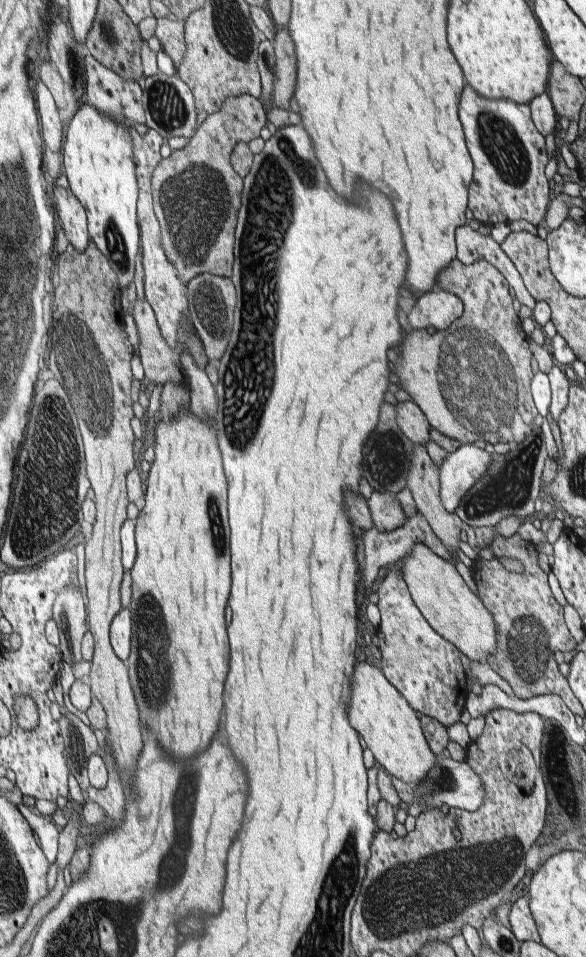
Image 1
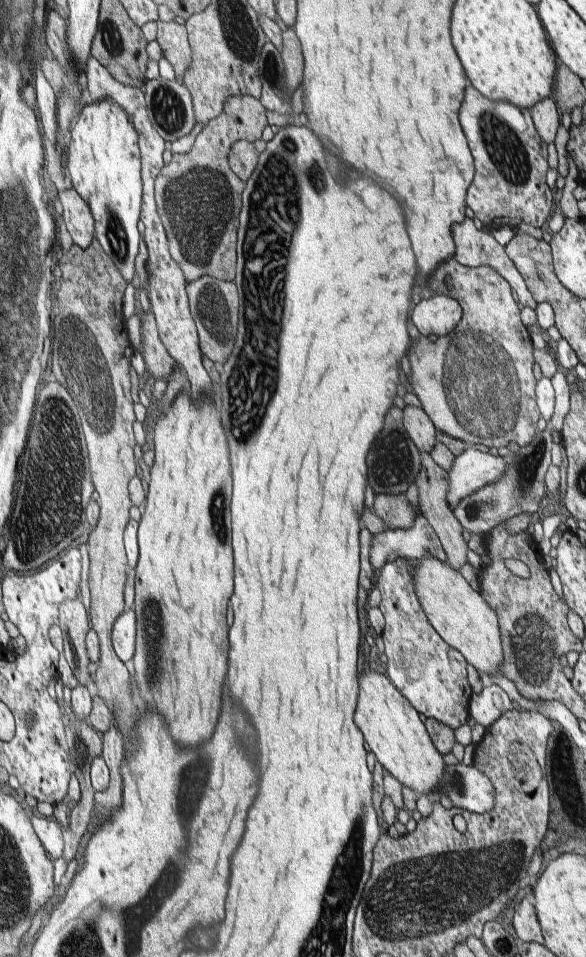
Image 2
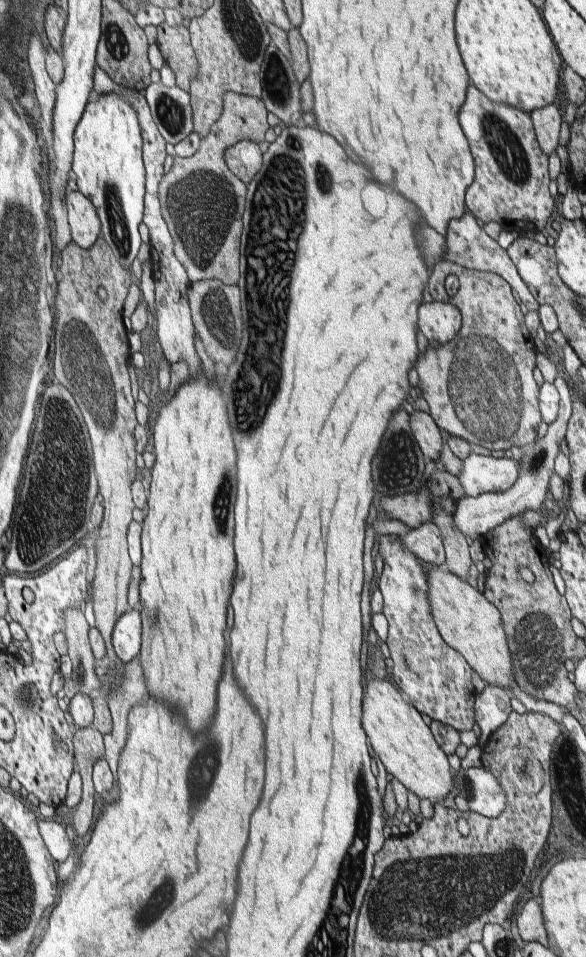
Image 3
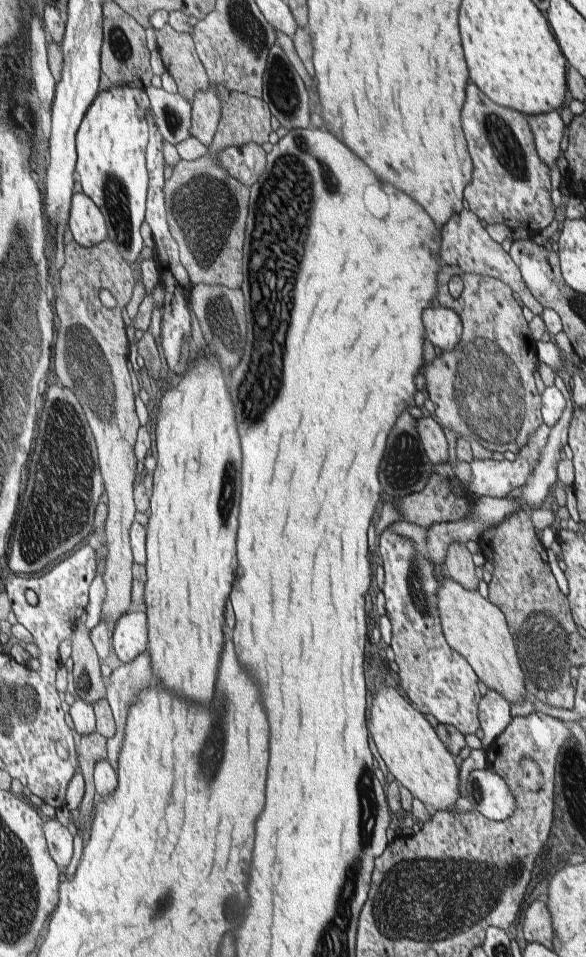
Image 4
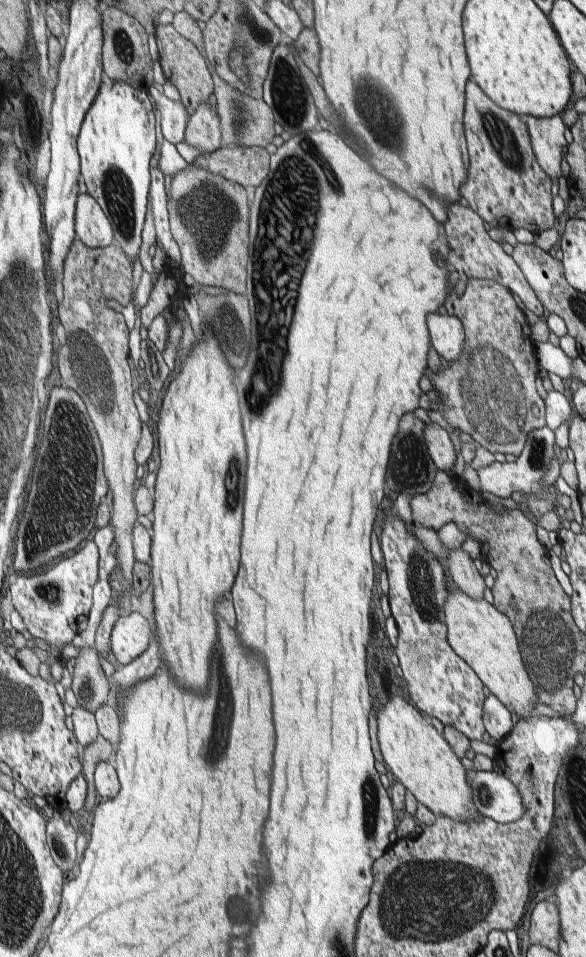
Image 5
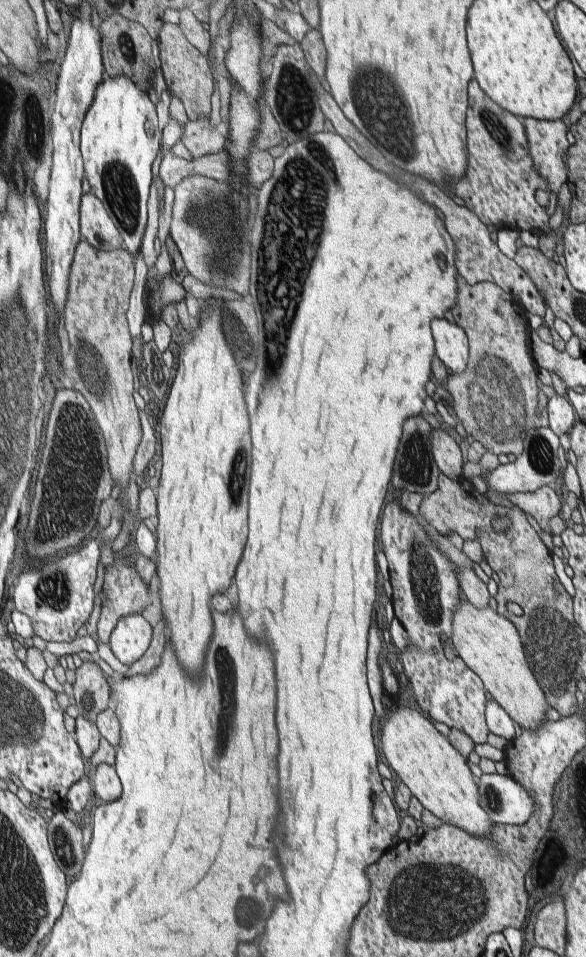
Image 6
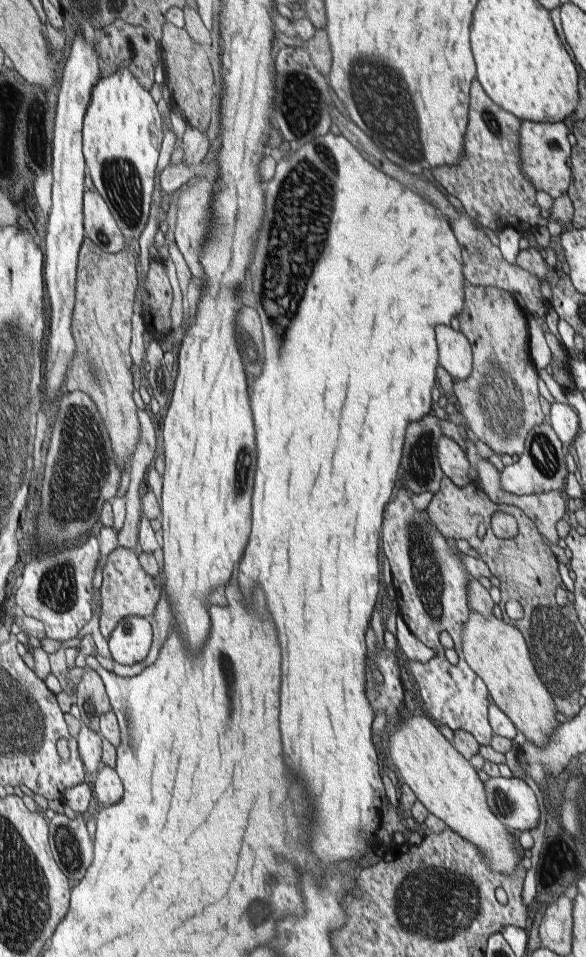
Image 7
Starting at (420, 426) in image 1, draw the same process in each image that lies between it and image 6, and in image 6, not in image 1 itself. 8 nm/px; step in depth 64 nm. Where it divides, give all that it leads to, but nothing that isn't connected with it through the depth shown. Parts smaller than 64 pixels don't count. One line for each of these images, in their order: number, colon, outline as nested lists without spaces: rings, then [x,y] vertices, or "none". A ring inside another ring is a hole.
2: [[[405,406],[403,408],[403,428],[407,432],[407,436],[413,440],[413,444],[417,446],[419,452],[427,452],[431,450],[431,446],[437,442],[435,434],[437,428],[433,426],[431,418],[423,412],[423,408],[415,408],[415,406]]]
3: [[[413,410],[409,414],[409,430],[411,430],[413,438],[417,440],[423,456],[429,460],[437,460],[437,452],[439,452],[439,446],[443,442],[443,434],[439,432],[431,414]]]
4: [[[425,412],[421,414],[421,418],[417,418],[417,434],[419,434],[419,440],[425,448],[425,454],[431,460],[431,464],[445,462],[447,444],[445,444],[445,438],[443,438],[441,426],[431,416],[427,416]]]
5: [[[433,418],[433,422],[423,426],[423,438],[427,444],[427,452],[431,456],[431,462],[437,466],[437,470],[443,470],[443,472],[449,470],[455,464],[457,454],[453,454],[445,426]]]
6: [[[431,428],[431,436],[429,436],[429,442],[431,442],[431,454],[433,454],[433,460],[439,468],[441,474],[453,478],[453,480],[461,480],[461,450],[457,446],[457,438],[455,436],[449,436],[447,432],[443,430],[435,430]]]

